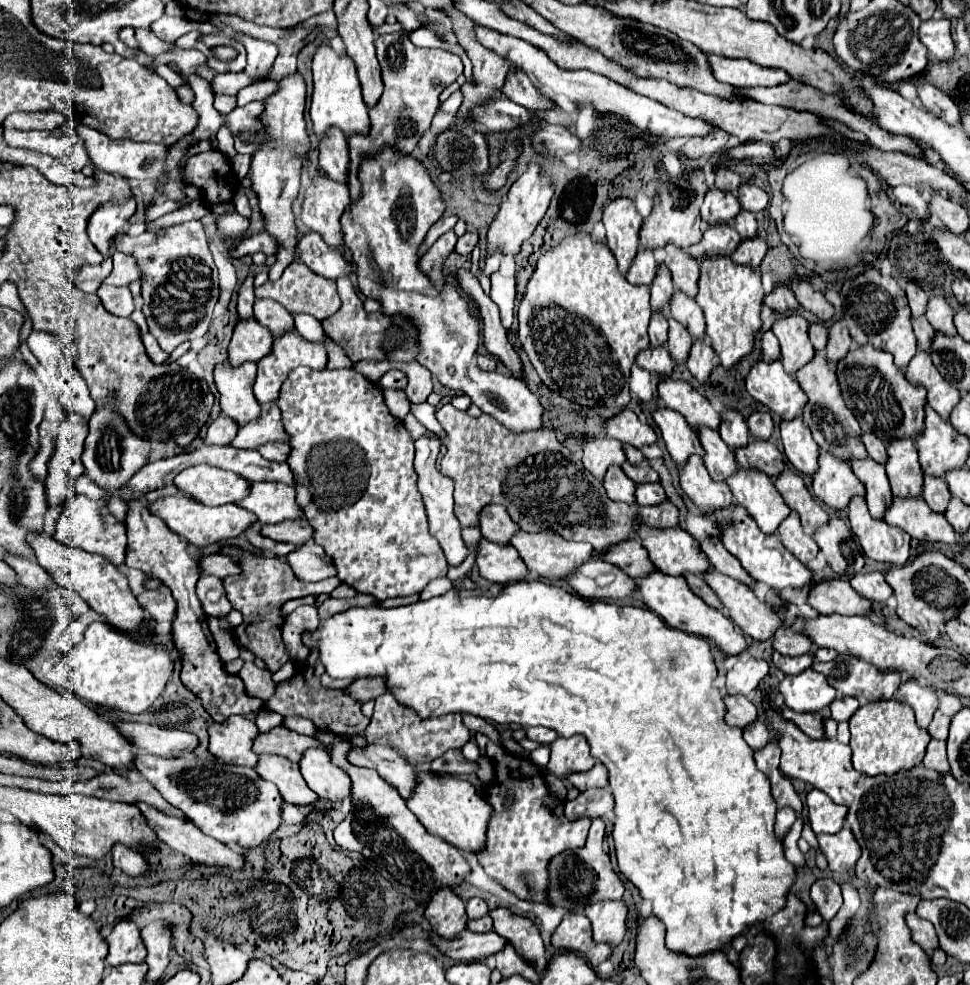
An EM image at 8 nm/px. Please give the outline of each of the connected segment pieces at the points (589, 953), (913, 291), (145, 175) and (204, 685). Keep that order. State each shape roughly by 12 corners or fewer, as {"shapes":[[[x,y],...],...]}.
{"shapes":[[[582,913],[564,915],[552,945],[598,967],[612,953],[594,943]],[[906,285],[912,317],[926,315],[928,295],[914,285]],[[76,133],[90,163],[142,181],[162,171],[166,145]],[[128,503],[126,565],[176,599],[182,683],[216,723],[264,701],[226,671],[194,591],[186,539]]]}

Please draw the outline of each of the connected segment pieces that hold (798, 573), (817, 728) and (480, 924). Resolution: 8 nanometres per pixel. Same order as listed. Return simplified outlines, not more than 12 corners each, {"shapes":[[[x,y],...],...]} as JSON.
{"shapes":[[[740,505],[716,511],[724,547],[774,591],[812,573]],[[782,707],[786,719],[808,737],[824,737],[822,713],[798,715]],[[492,917],[468,921],[474,933],[492,931]]]}

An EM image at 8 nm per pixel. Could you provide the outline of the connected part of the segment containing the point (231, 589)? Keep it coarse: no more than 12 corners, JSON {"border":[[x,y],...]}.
{"border":[[234,545],[240,575],[224,579],[246,627],[240,645],[270,671],[288,661],[284,601],[330,593],[340,579],[302,583],[280,557]]}

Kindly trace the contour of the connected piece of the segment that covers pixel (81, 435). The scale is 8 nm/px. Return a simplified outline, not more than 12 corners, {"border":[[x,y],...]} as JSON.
{"border":[[68,415],[48,461],[48,507],[74,495],[88,427]]}

